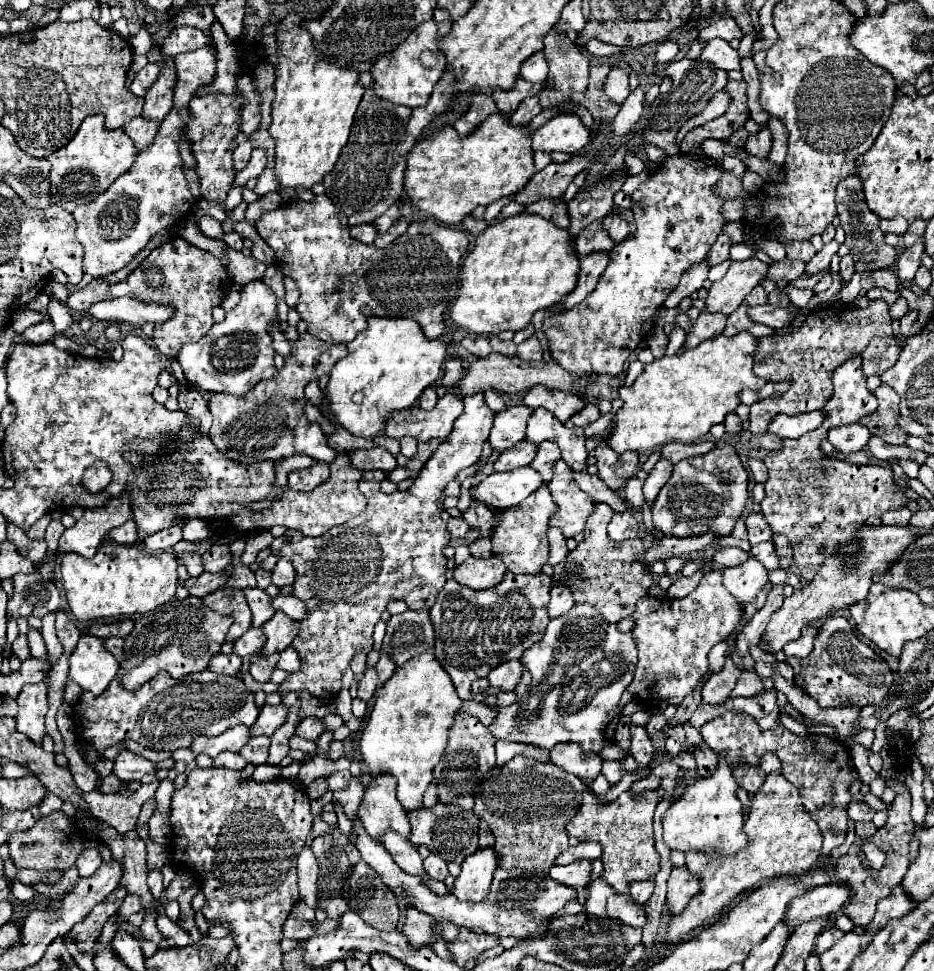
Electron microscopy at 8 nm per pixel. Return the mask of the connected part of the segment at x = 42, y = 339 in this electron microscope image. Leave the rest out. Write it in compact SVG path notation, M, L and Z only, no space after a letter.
M44 319L44 321L40 321L38 325L28 327L28 329L22 333L22 339L28 341L28 343L48 343L48 341L54 339L54 335L56 335L56 331L54 331L52 321L50 321L50 319Z

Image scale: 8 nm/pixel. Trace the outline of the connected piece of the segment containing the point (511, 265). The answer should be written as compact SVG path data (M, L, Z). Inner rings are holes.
M528 211L516 213L512 217L506 217L504 221L488 225L486 231L478 235L470 255L464 259L460 295L450 311L452 321L478 335L498 335L506 329L524 329L538 309L546 309L558 303L576 287L580 257L576 253L574 239L576 237L568 229L560 229L552 221Z

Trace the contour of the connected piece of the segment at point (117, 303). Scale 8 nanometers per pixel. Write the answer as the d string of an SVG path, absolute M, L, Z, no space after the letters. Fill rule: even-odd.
M118 297L100 301L90 307L90 315L96 321L110 321L116 319L124 325L142 325L146 321L150 323L164 323L172 317L174 309L156 305L156 303L144 303L132 297Z

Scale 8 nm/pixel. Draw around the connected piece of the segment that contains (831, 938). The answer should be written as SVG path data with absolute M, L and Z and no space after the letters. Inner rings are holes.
M828 927L824 933L820 933L820 937L818 937L818 941L816 941L816 953L820 955L820 953L828 951L828 949L830 949L842 935L844 935L844 933L842 933L840 929L836 929L836 927Z

